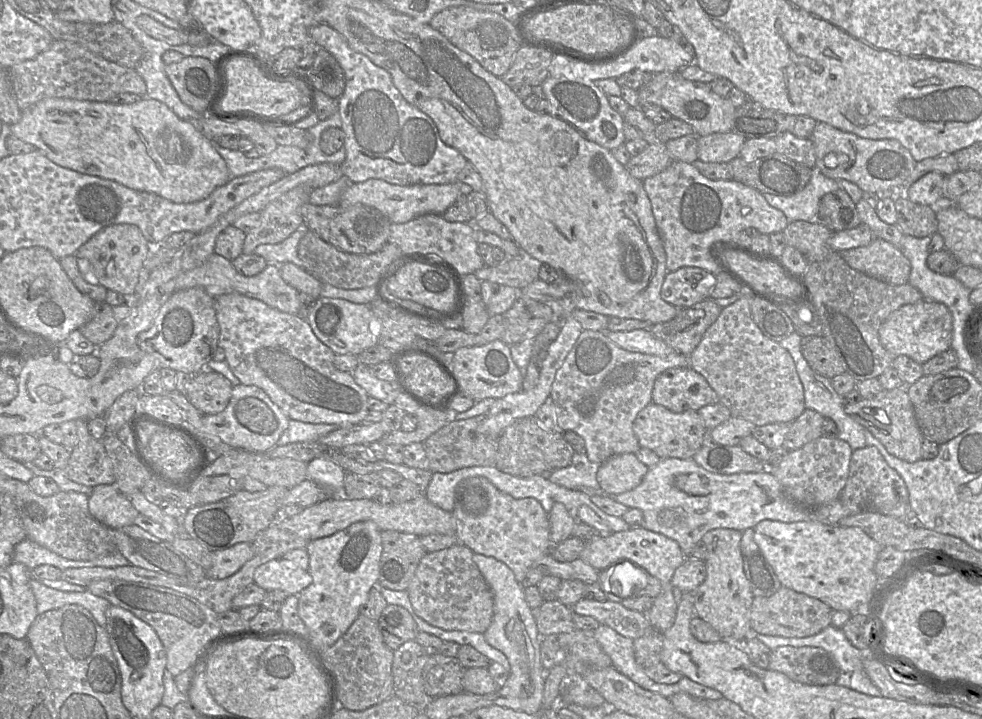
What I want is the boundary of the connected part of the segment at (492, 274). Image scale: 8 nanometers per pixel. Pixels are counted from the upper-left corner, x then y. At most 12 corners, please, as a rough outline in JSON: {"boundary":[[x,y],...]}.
{"boundary":[[520,253],[474,272],[521,290],[536,279],[541,262]]}

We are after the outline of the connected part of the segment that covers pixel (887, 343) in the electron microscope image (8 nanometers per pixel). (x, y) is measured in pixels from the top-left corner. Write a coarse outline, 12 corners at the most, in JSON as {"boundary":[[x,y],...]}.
{"boundary":[[923,299],[890,313],[878,333],[892,356],[922,365],[951,347],[953,317]]}

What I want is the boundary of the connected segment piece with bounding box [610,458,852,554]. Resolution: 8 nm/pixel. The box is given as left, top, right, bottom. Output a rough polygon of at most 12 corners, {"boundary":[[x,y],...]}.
{"boundary":[[663,458],[610,496],[686,554],[710,530],[763,520],[835,525],[807,508],[771,470],[721,475]]}

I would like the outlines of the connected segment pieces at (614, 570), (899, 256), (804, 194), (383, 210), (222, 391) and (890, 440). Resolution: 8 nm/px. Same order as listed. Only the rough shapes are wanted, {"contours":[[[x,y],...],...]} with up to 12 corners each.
{"contours":[[[630,561],[600,571],[596,584],[608,600],[654,598],[657,578]],[[876,238],[841,252],[853,269],[891,285],[908,283],[911,263]],[[813,168],[808,184],[791,195],[763,193],[788,223],[815,221],[822,196],[837,180]],[[350,183],[338,205],[363,204],[390,223],[442,215],[459,183]],[[204,369],[185,396],[203,415],[227,407],[233,385]],[[905,388],[846,403],[844,411],[893,456],[922,458]]]}

